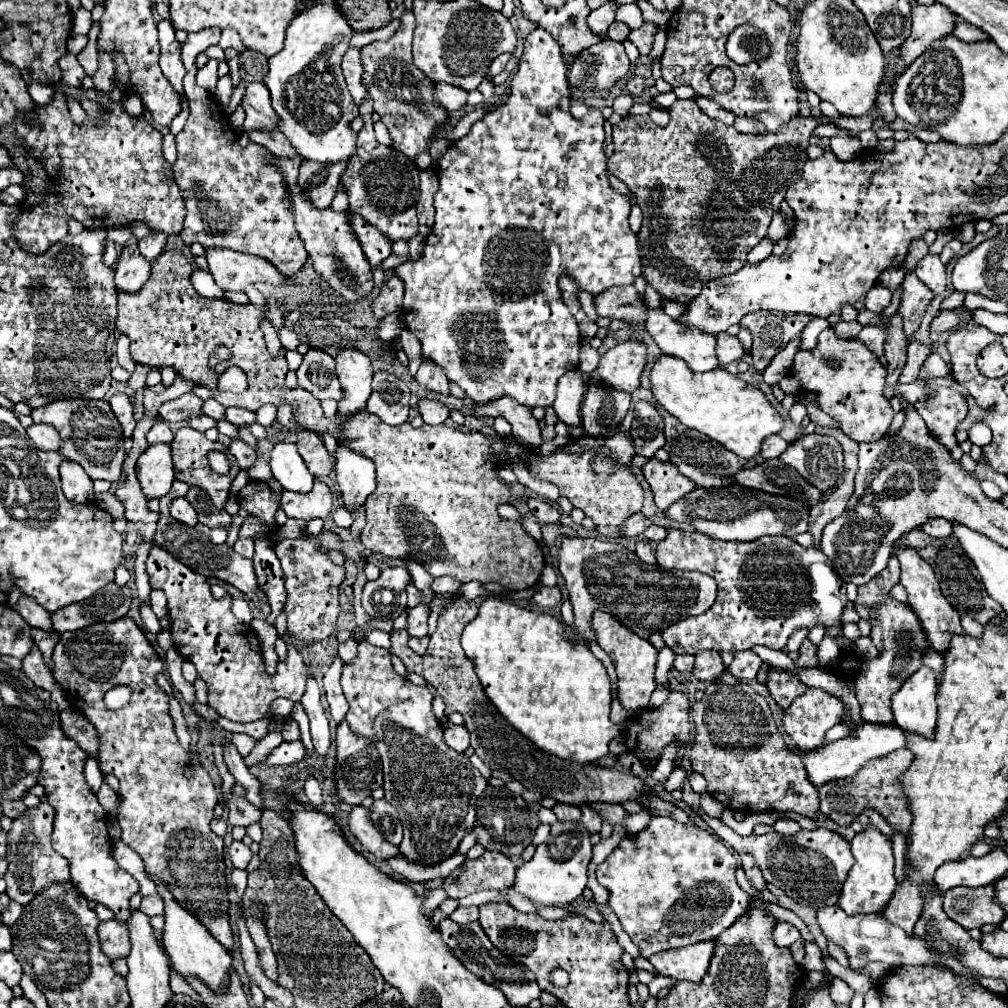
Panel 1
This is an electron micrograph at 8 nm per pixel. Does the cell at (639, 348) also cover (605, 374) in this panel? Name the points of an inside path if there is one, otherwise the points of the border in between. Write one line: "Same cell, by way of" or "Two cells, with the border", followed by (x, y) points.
Same cell, by way of (626, 348), (610, 362)

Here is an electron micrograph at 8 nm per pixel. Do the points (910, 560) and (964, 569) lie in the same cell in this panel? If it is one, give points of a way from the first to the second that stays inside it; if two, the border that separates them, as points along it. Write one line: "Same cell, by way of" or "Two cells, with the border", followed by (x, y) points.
Two cells, with the border (895, 549), (910, 545), (920, 551), (921, 557), (933, 566), (943, 595), (960, 616)

